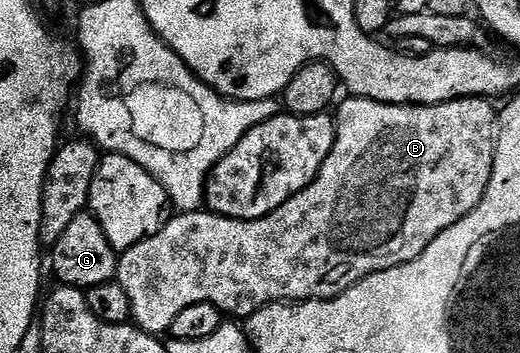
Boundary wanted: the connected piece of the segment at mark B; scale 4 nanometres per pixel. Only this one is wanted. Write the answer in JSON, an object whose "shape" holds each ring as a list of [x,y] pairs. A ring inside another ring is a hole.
{"shape":[[[347,97],[343,104],[338,104],[334,112],[335,140],[333,149],[329,149],[329,157],[325,157],[325,165],[317,173],[315,180],[301,193],[289,197],[285,205],[281,205],[273,213],[260,219],[230,219],[224,215],[212,215],[206,209],[176,214],[168,218],[167,224],[145,241],[133,245],[133,249],[122,252],[117,259],[117,281],[121,289],[125,289],[125,297],[129,297],[131,319],[134,326],[149,335],[163,337],[170,332],[173,320],[181,309],[189,309],[189,305],[212,303],[222,311],[224,316],[245,321],[253,312],[259,311],[270,303],[284,301],[310,301],[312,299],[335,299],[341,293],[348,291],[354,283],[359,283],[373,273],[381,273],[385,269],[393,269],[421,257],[424,249],[431,244],[445,229],[449,229],[457,221],[461,221],[485,197],[485,189],[489,189],[489,181],[493,173],[495,160],[495,141],[497,138],[497,111],[491,108],[492,100],[487,97],[472,97],[469,99],[450,99],[448,103],[437,105],[393,105],[378,103],[372,99],[356,99]]]}

